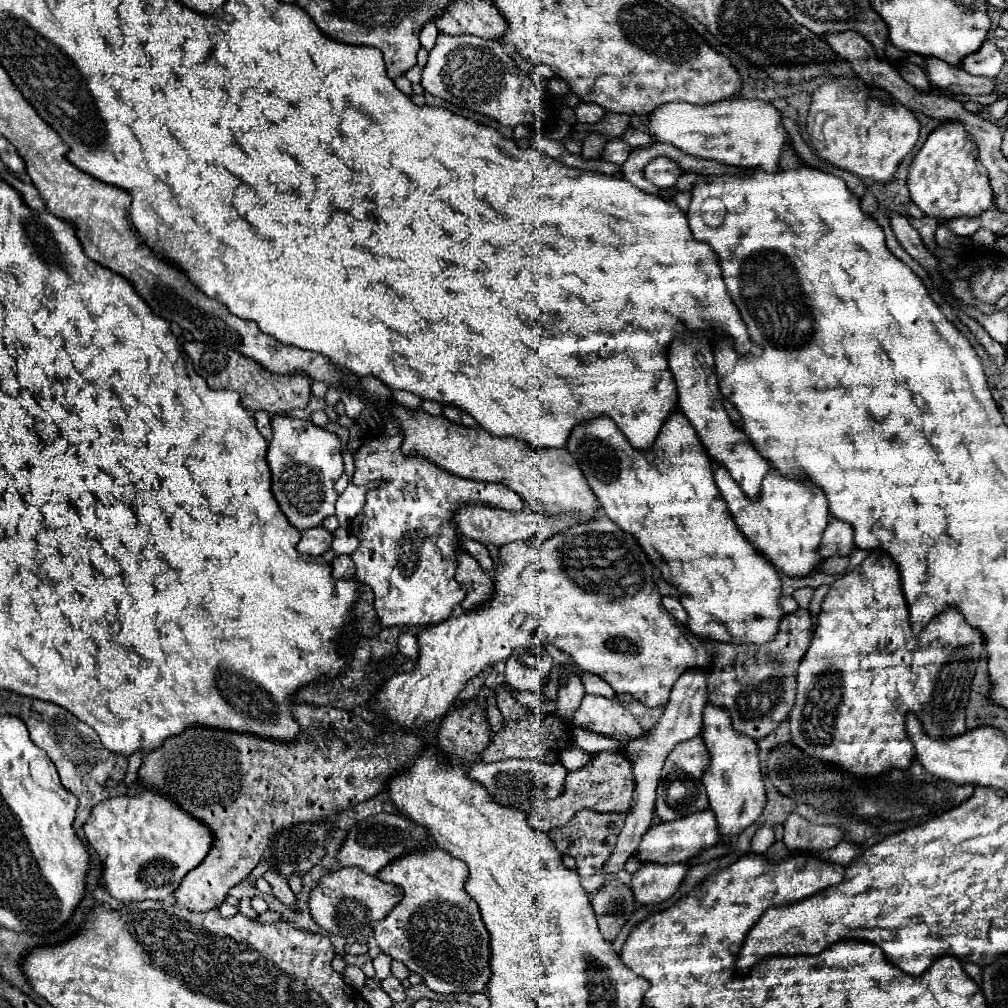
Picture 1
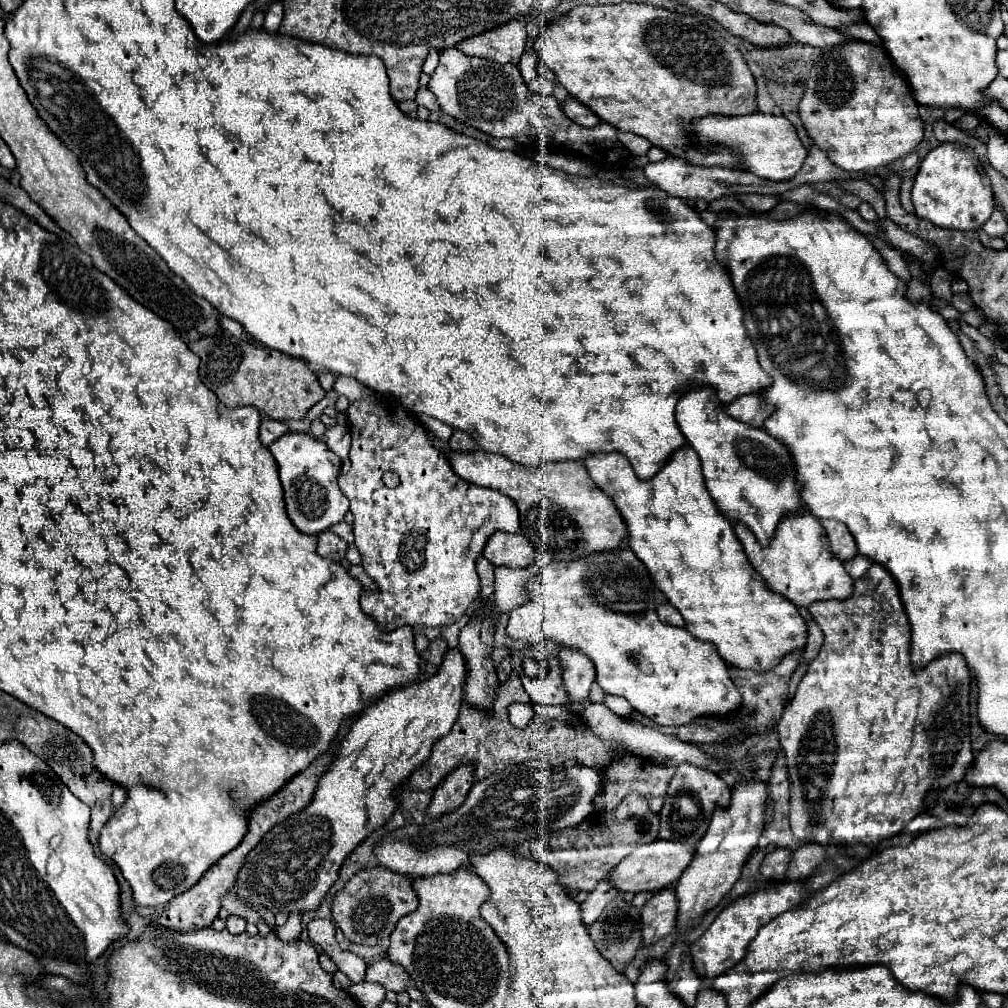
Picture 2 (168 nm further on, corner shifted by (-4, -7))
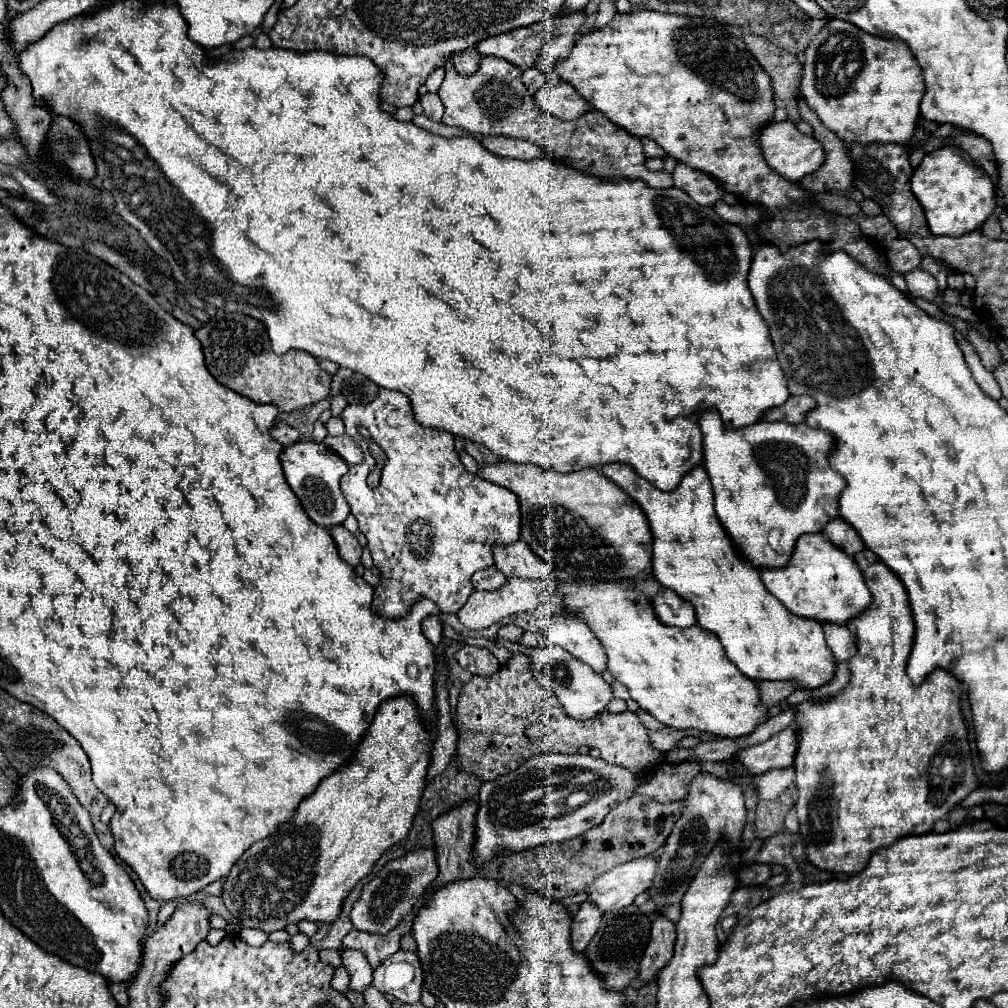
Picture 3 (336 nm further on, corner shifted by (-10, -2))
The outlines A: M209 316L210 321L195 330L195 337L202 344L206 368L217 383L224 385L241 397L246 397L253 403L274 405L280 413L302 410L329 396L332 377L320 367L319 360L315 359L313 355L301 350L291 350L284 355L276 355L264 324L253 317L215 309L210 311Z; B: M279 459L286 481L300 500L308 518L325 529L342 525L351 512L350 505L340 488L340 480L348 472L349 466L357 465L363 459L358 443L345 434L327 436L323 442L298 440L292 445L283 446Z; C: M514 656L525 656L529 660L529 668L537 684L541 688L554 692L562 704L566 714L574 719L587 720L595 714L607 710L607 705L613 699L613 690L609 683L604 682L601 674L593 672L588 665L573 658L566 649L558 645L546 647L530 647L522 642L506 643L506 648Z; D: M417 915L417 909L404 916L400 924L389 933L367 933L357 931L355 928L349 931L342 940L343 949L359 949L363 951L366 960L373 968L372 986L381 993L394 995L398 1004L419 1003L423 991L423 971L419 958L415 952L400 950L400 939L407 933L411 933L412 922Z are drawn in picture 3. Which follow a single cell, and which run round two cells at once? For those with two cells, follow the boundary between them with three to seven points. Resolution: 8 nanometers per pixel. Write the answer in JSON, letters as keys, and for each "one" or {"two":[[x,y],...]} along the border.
{"A":"one","B":{"two":[[326,441],[325,443],[348,466]]},"C":"one","D":{"two":[[399,950],[388,955],[373,968]]}}

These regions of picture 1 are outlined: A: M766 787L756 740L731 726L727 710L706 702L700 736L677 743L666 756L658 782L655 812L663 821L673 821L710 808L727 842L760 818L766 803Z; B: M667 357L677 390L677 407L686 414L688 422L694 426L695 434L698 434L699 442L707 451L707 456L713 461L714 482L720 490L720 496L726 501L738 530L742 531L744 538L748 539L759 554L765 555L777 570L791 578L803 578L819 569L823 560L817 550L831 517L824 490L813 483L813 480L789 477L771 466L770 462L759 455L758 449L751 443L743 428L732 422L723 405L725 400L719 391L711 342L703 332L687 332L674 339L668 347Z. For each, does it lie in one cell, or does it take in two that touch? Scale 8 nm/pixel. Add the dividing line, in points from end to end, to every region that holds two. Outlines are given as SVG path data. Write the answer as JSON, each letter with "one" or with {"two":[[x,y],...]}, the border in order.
{"A":{"two":[[700,735],[708,754],[700,779],[709,807]]},"B":{"two":[[713,462],[722,465],[742,491],[751,498],[758,495],[762,479],[771,466]]}}

